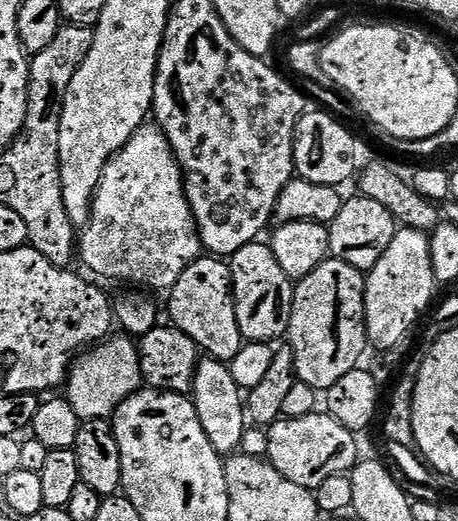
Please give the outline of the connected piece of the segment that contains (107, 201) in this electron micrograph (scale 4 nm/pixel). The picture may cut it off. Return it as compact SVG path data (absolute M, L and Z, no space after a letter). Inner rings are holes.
M142 126L141 129L110 158L107 162L107 166L103 170L103 176L99 178L99 184L93 195L93 205L91 206L89 221L85 223L84 228L80 229L79 232L79 260L82 260L95 275L102 276L105 280L122 280L123 283L129 284L125 286L136 286L141 290L149 290L145 288L162 288L162 290L168 290L172 288L173 283L179 278L179 274L183 274L183 270L187 270L187 266L191 266L191 262L195 262L197 257L202 255L202 252L201 239L197 233L197 223L193 217L191 206L185 197L185 177L181 168L178 166L175 157L173 157L173 152L169 148L169 143L165 135L161 132L161 129L156 126Z

